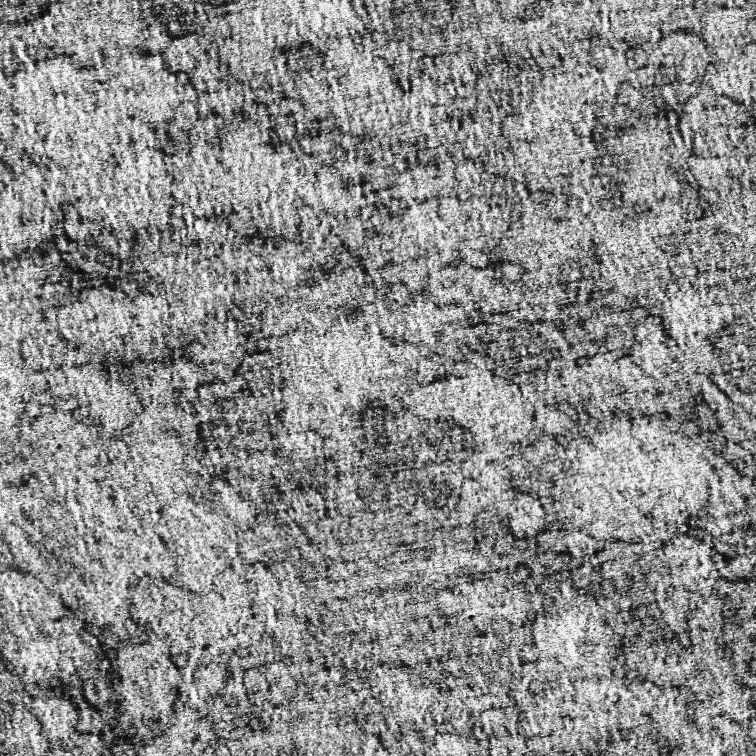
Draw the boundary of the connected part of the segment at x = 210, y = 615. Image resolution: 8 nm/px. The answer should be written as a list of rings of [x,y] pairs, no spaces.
[[[231,562],[231,566],[227,566],[225,570],[219,572],[219,576],[213,580],[211,588],[207,592],[203,592],[203,594],[195,594],[195,592],[185,590],[185,588],[179,588],[169,580],[141,576],[137,580],[137,586],[135,586],[131,616],[143,628],[147,628],[147,630],[151,630],[155,634],[161,634],[165,644],[167,644],[167,650],[171,654],[185,654],[191,648],[203,648],[203,646],[207,646],[207,644],[211,644],[211,642],[215,642],[219,638],[227,638],[227,636],[231,636],[235,632],[241,632],[251,622],[251,596],[249,596],[245,580],[233,572],[233,562]]]

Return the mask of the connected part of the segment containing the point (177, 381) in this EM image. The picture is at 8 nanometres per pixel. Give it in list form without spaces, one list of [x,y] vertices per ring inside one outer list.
[[[177,358],[169,366],[169,376],[175,390],[181,394],[191,394],[205,380],[205,370],[187,358]]]

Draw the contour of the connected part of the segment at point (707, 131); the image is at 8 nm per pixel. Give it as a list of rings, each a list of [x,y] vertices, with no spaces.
[[[699,90],[685,106],[685,112],[679,118],[679,134],[683,136],[685,142],[693,146],[693,152],[697,154],[713,154],[717,156],[727,155],[733,150],[735,144],[743,137],[746,132],[744,118],[747,117],[745,112],[739,112],[739,104],[711,94],[709,90]]]

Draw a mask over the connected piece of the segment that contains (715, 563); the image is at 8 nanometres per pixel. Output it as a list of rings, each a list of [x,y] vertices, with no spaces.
[[[673,536],[669,538],[669,542],[665,544],[665,556],[671,568],[671,584],[675,588],[687,590],[687,592],[699,592],[699,594],[709,594],[713,590],[713,586],[717,584],[717,580],[721,578],[731,578],[733,572],[727,566],[727,558],[717,554],[709,544],[699,542],[695,538],[689,536]]]

